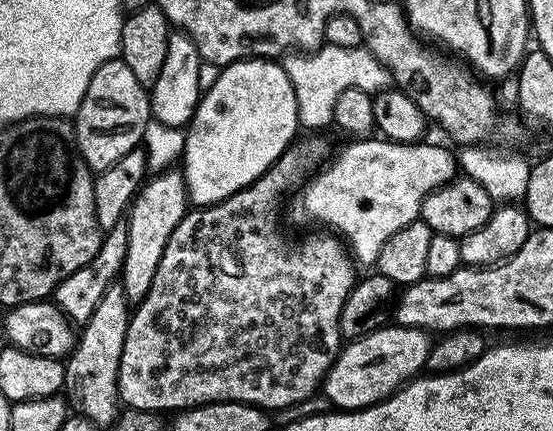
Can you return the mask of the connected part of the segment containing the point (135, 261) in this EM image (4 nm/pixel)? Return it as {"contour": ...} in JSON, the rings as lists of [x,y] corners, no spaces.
{"contour":[[[173,167],[150,176],[133,198],[127,214],[127,259],[123,259],[119,278],[120,285],[125,288],[125,298],[130,303],[143,300],[151,289],[151,279],[155,279],[159,259],[163,259],[163,247],[167,247],[171,231],[179,227],[190,205],[189,192],[185,190],[185,174]]]}

